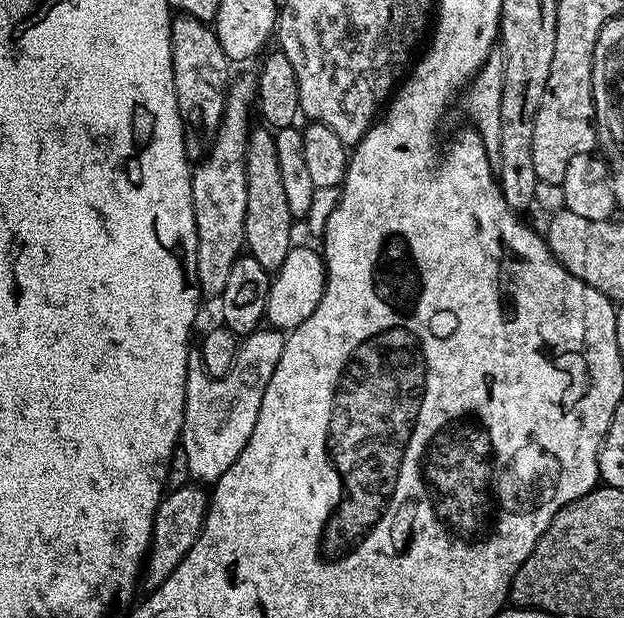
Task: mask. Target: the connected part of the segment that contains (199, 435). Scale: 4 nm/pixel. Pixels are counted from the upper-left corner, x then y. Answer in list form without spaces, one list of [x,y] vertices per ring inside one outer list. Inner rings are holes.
[[[244,338],[237,343],[236,357],[234,358],[234,366],[230,366],[230,370],[225,376],[217,376],[210,378],[208,371],[201,366],[199,355],[192,354],[188,357],[188,376],[184,380],[186,386],[186,394],[184,395],[184,425],[180,431],[179,447],[183,448],[186,454],[186,462],[188,463],[188,475],[193,481],[199,482],[204,486],[215,485],[218,478],[222,478],[222,474],[226,474],[226,470],[230,470],[230,466],[234,466],[234,458],[238,458],[238,454],[242,454],[242,446],[246,446],[246,442],[250,442],[250,434],[254,434],[254,422],[258,422],[258,410],[262,410],[262,394],[266,394],[266,386],[270,386],[270,378],[274,375],[274,366],[278,366],[278,358],[282,358],[282,350],[284,349],[284,340],[256,340],[257,338]]]

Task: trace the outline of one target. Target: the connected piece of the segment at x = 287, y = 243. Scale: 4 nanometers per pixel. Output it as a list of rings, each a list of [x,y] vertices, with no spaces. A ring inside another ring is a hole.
[[[253,127],[248,133],[246,146],[246,230],[244,243],[247,255],[254,257],[269,274],[274,274],[286,262],[286,254],[294,247],[292,240],[292,224],[294,217],[290,214],[290,205],[286,202],[286,194],[282,187],[282,174],[278,170],[278,150],[274,146],[275,135],[267,127]]]

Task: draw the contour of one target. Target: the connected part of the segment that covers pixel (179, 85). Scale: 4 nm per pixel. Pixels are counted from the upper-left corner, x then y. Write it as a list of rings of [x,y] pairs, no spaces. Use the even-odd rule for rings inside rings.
[[[183,14],[173,15],[170,30],[172,43],[172,69],[174,70],[174,94],[178,98],[180,121],[184,124],[184,149],[189,161],[199,162],[218,134],[218,126],[224,117],[226,94],[230,83],[230,61],[216,37],[211,23]]]

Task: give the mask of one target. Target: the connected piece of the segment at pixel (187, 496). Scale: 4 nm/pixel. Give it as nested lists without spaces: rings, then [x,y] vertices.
[[[196,482],[173,488],[160,499],[160,505],[152,523],[152,541],[142,565],[142,588],[145,593],[150,593],[158,586],[162,586],[162,582],[166,582],[166,578],[170,578],[174,570],[178,570],[178,562],[182,562],[182,558],[190,554],[190,546],[198,542],[198,534],[204,525],[209,503],[209,493]]]

